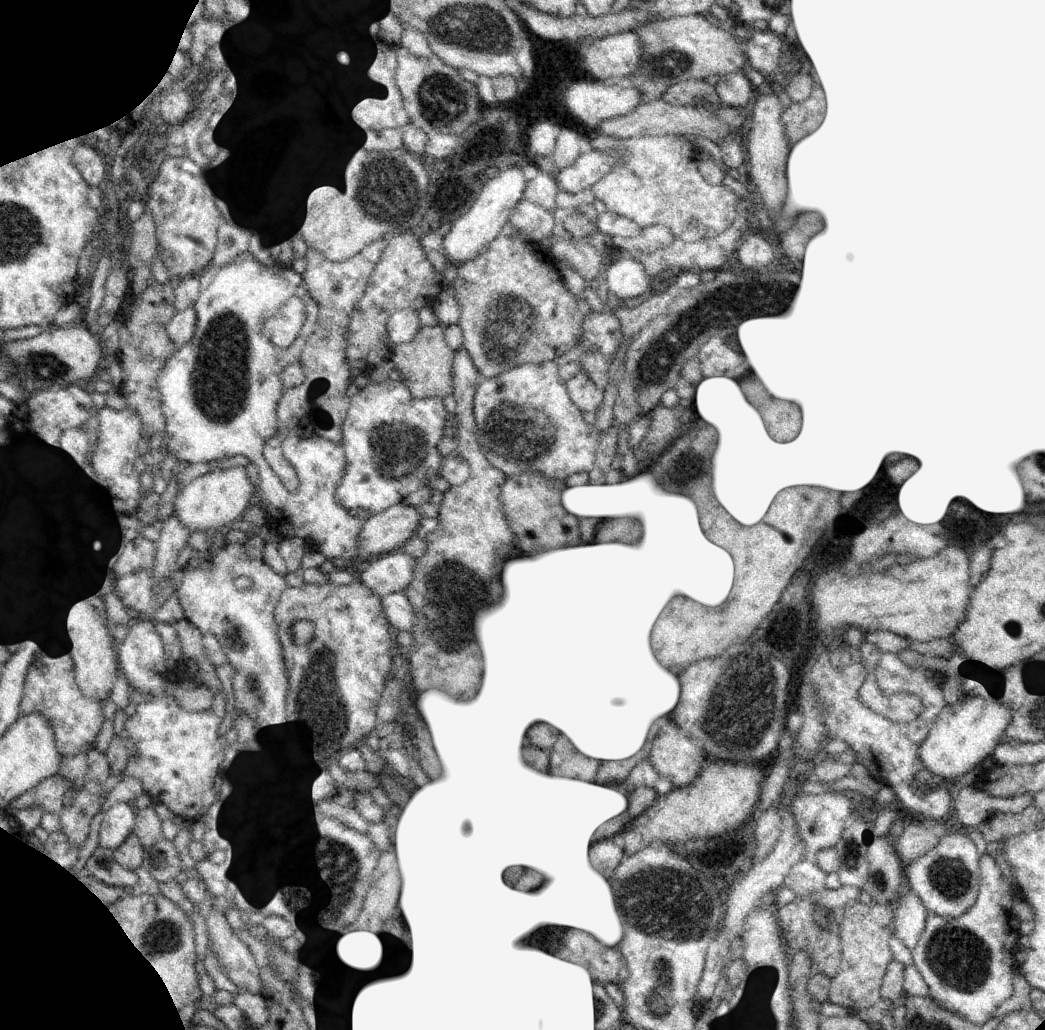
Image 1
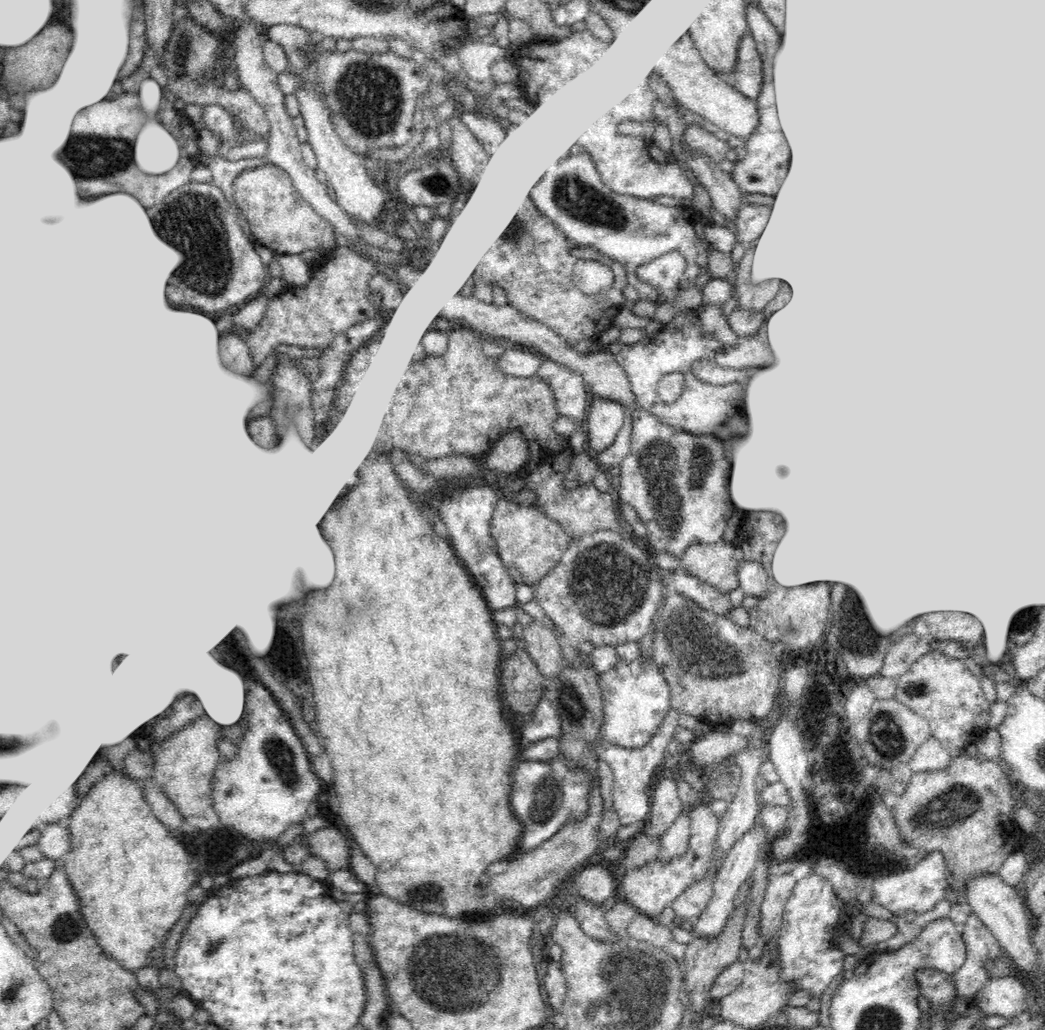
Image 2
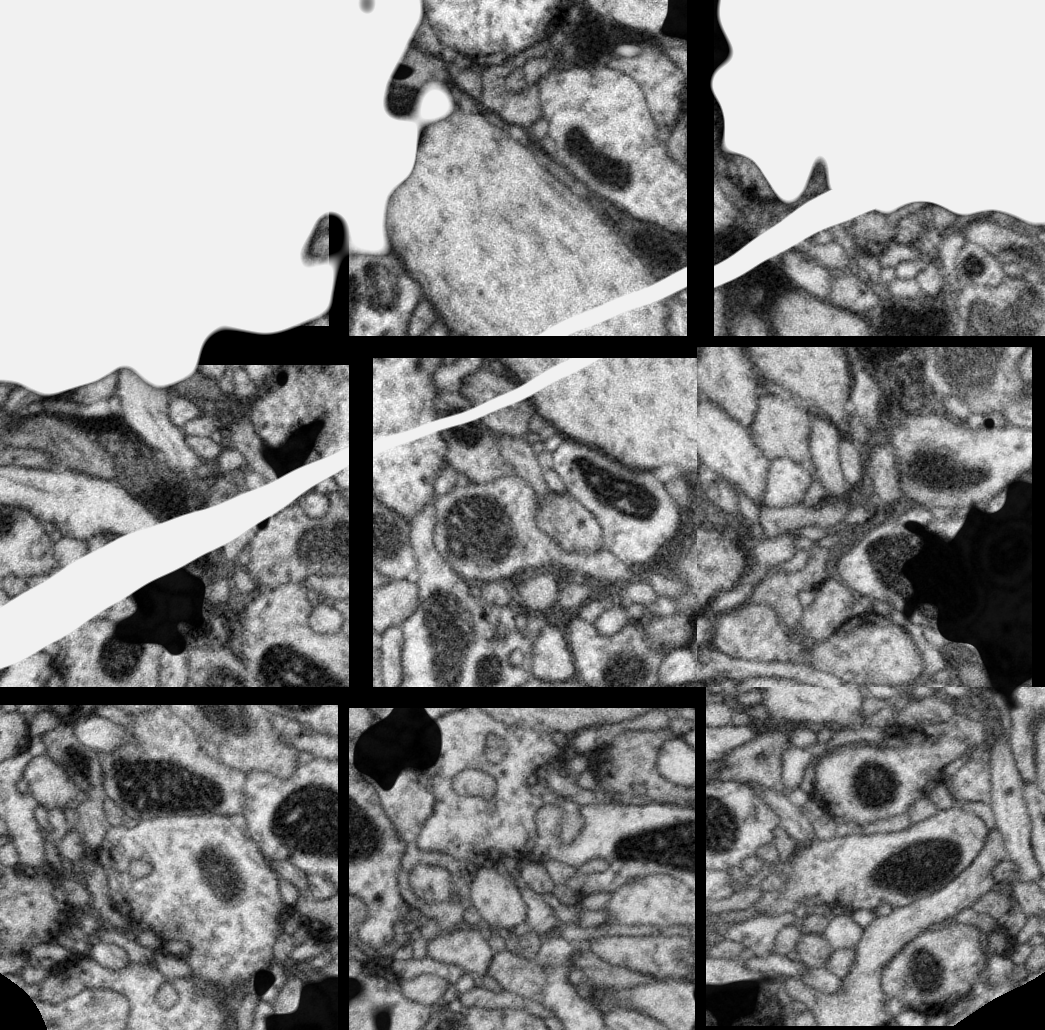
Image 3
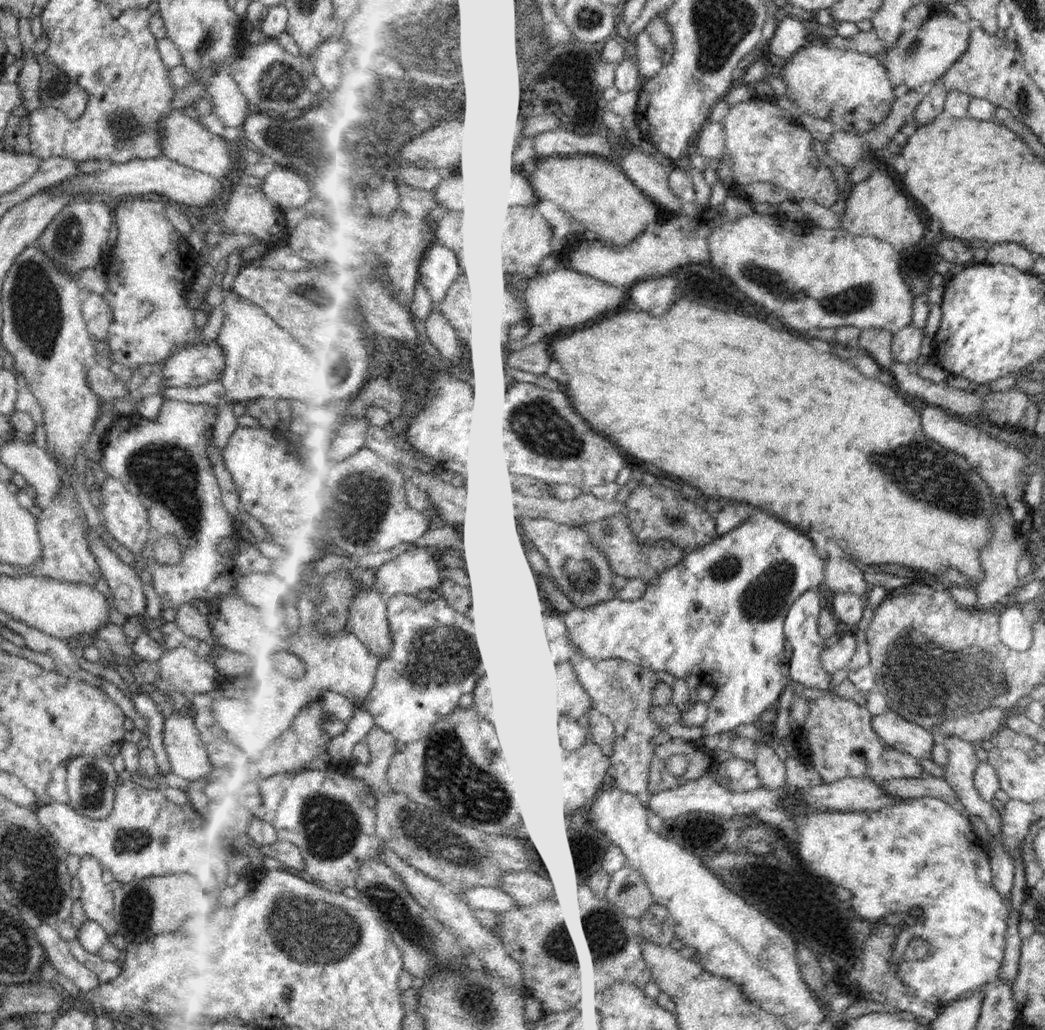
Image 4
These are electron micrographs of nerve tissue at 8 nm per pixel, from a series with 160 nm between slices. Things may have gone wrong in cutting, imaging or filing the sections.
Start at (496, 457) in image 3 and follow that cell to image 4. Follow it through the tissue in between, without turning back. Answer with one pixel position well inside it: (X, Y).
(629, 559)

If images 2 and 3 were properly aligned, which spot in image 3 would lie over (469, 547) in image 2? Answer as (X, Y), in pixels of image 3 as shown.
(605, 484)

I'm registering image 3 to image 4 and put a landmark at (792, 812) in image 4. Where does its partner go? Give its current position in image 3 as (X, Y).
(146, 409)

